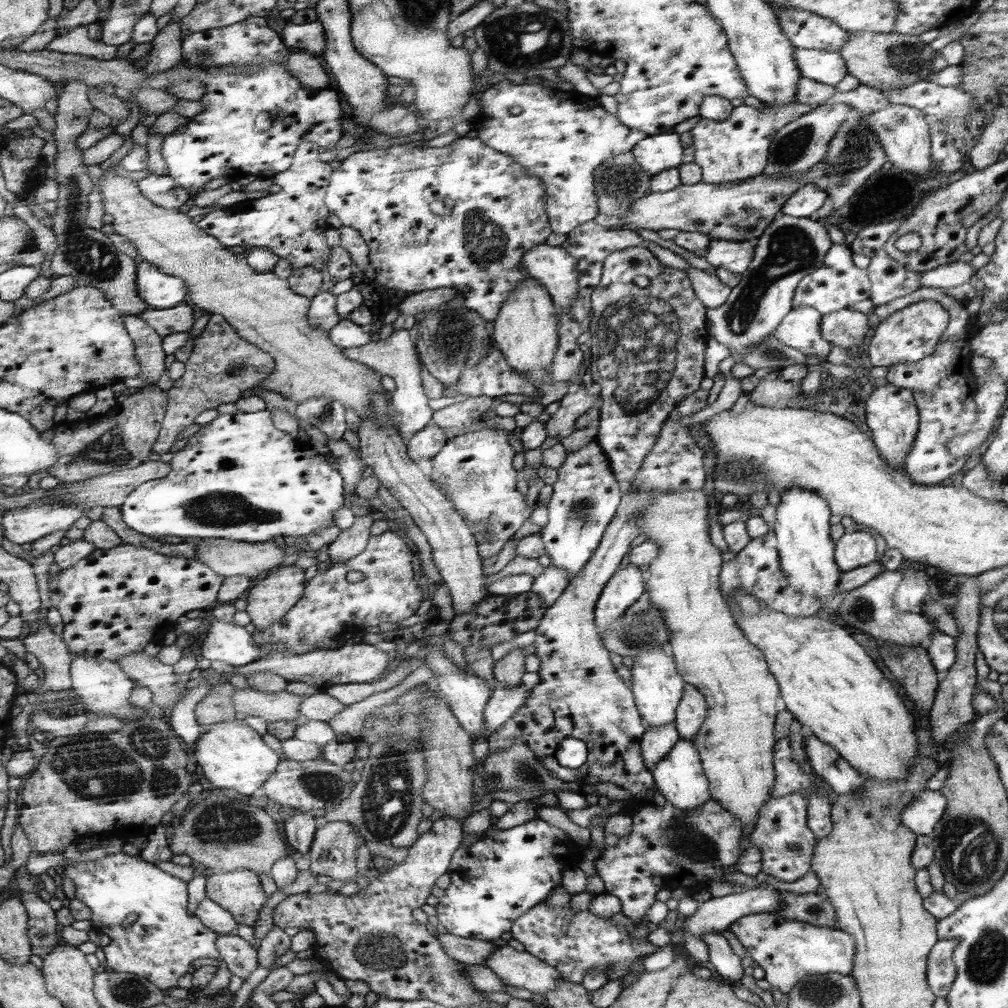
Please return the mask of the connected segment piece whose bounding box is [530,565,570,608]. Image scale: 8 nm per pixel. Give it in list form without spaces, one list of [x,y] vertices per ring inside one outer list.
[[[548,565],[542,571],[542,574],[534,579],[530,591],[539,594],[544,601],[545,607],[550,608],[568,586],[570,581],[568,575],[569,572],[566,569]]]

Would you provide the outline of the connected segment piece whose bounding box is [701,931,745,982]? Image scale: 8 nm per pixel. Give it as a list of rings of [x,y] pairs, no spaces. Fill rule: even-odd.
[[[707,932],[701,934],[701,939],[708,949],[708,961],[714,970],[720,974],[721,979],[740,981],[745,975],[742,960],[734,954],[728,940],[721,932]]]

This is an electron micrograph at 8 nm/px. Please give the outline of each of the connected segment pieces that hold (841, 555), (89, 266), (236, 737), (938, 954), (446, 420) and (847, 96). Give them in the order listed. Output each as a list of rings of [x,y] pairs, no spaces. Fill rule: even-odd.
[[[867,530],[844,533],[835,541],[835,560],[844,571],[868,566],[876,562],[876,556],[876,541]]]
[[[75,80],[68,82],[57,100],[57,111],[54,115],[56,128],[53,131],[57,142],[56,182],[60,185],[60,195],[56,199],[56,214],[52,231],[56,235],[58,249],[51,258],[50,266],[54,277],[72,276],[78,285],[95,286],[103,289],[106,297],[119,311],[125,314],[142,314],[149,308],[145,300],[138,294],[136,285],[136,262],[130,256],[118,251],[110,242],[110,238],[101,230],[92,230],[85,224],[89,208],[89,195],[93,183],[83,164],[83,154],[77,149],[77,136],[89,126],[89,117],[95,106],[92,106],[86,90],[88,85]]]
[[[244,720],[234,723],[218,723],[212,725],[200,737],[200,741],[191,750],[194,764],[202,767],[204,776],[218,788],[230,788],[235,794],[257,796],[262,793],[263,784],[278,766],[278,754],[264,744],[258,732],[246,726]]]
[[[939,939],[927,958],[927,981],[936,996],[945,997],[953,987],[957,968],[952,960],[952,954],[956,943],[955,940]]]
[[[469,397],[464,402],[455,403],[442,410],[435,411],[431,422],[444,428],[451,428],[454,432],[465,430],[474,422],[477,416],[494,405],[492,397]]]
[[[860,84],[856,89],[845,92],[837,90],[824,104],[846,103],[858,112],[865,114],[875,113],[876,111],[890,104],[888,94]]]

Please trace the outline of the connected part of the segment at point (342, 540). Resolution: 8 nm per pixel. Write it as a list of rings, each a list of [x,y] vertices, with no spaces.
[[[371,511],[368,515],[355,517],[349,527],[341,530],[336,540],[326,547],[329,561],[343,563],[364,552],[372,535],[371,526],[374,519],[374,514]]]

